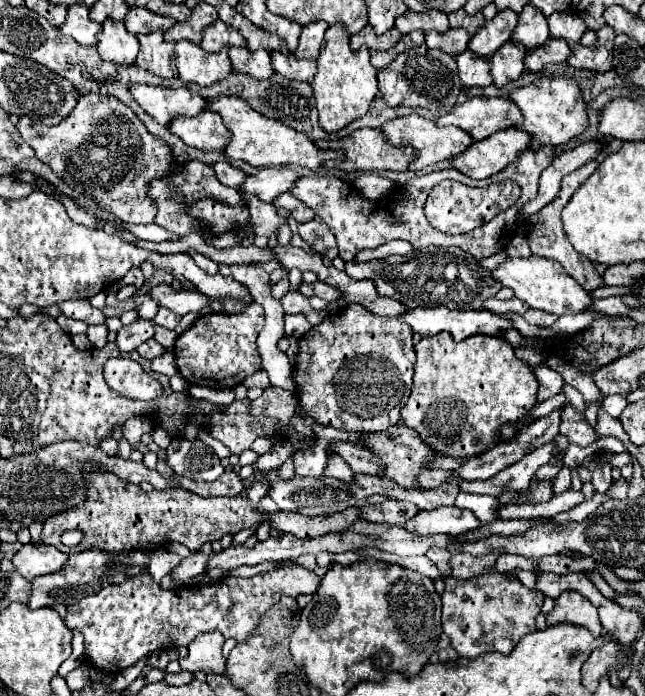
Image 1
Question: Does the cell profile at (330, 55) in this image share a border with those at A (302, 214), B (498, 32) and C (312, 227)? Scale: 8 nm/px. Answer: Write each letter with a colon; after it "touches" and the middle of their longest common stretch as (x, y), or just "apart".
A: apart
B: apart
C: apart

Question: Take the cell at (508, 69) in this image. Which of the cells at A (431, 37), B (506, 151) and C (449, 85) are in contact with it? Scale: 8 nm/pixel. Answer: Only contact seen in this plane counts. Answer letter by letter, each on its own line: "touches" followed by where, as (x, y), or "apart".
A: apart
B: apart
C: apart

